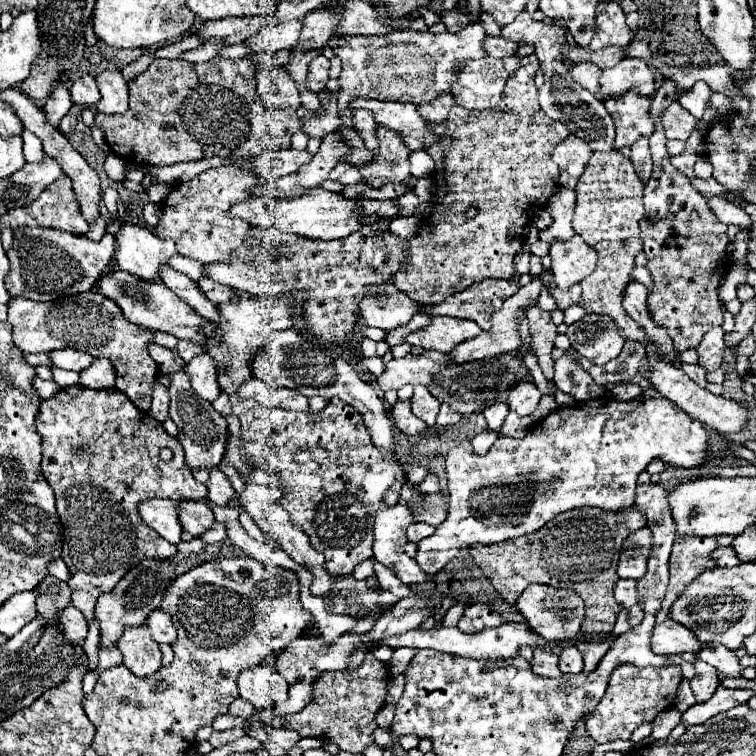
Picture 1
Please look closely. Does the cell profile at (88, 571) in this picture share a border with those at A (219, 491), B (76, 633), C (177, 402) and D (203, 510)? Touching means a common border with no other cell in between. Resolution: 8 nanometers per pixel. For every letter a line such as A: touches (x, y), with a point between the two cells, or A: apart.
A: touches (206, 492)
B: touches (80, 613)
C: touches (184, 453)
D: touches (191, 499)

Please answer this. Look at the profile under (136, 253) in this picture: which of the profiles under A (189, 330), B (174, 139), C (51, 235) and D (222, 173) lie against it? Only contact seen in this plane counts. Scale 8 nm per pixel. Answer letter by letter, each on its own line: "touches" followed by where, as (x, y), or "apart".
A: touches (133, 273)
B: apart
C: touches (114, 248)
D: touches (166, 238)

